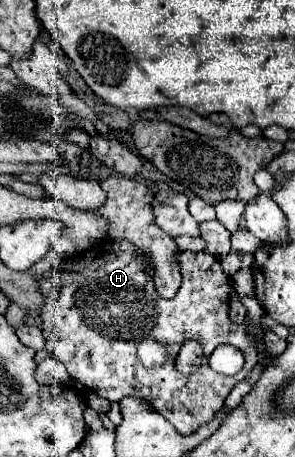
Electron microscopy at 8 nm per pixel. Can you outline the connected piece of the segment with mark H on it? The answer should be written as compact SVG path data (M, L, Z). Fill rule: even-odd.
M105 239L99 245L81 253L81 257L65 259L61 257L61 265L57 273L61 277L61 289L49 295L49 303L43 307L45 329L43 335L47 337L47 349L67 367L73 381L83 383L93 393L109 399L121 401L127 395L141 397L149 401L179 433L195 433L203 423L211 421L213 413L221 409L229 391L245 379L245 375L257 363L257 349L253 335L243 329L235 329L237 324L231 323L229 318L229 291L233 289L231 279L223 273L221 263L217 257L199 251L179 251L179 269L181 269L181 287L173 299L163 299L151 291L151 269L141 249L129 245L129 241L113 241ZM195 339L201 341L205 351L203 365L193 375L181 375L175 369L175 357L183 345L183 341ZM219 345L233 345L235 349L243 351L245 365L237 375L219 375L209 367L209 355Z

